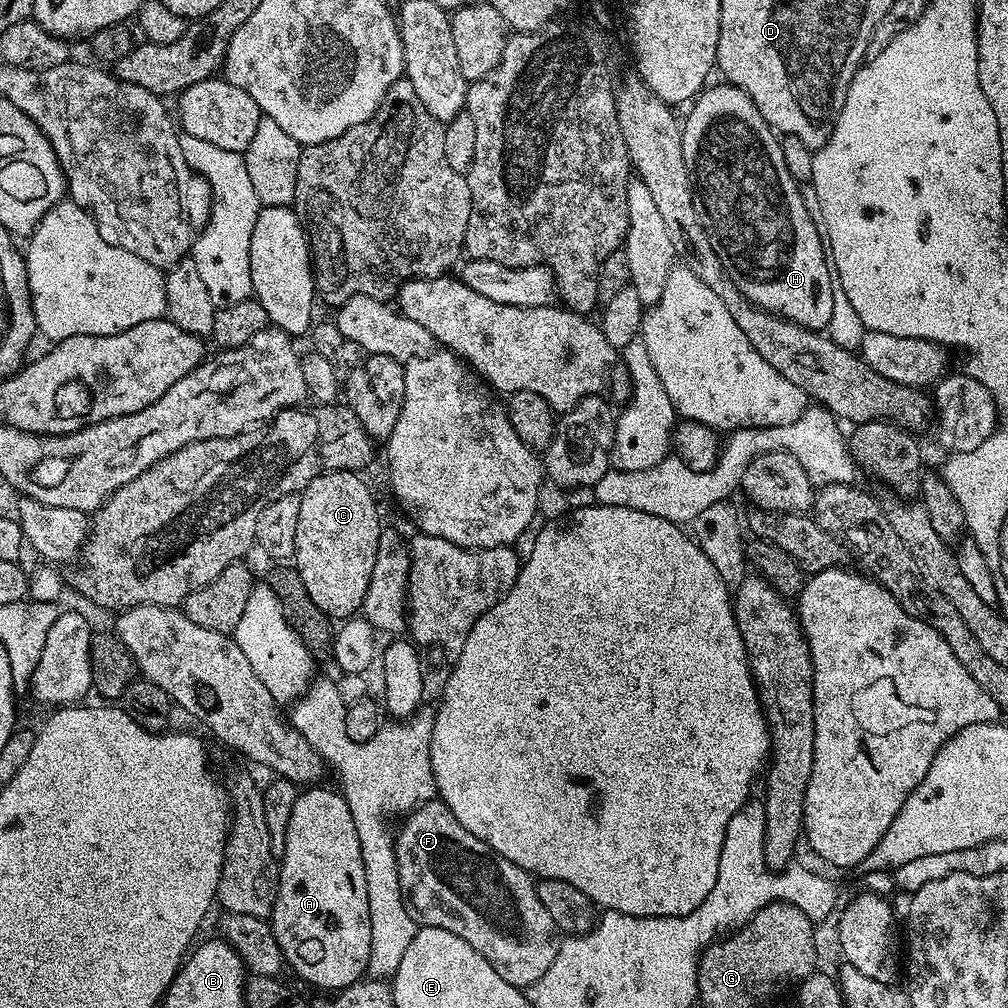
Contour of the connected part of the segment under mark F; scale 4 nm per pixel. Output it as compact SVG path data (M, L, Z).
M439 798L427 800L425 804L412 809L403 817L403 820L404 825L401 826L400 833L398 830L394 836L398 881L401 882L401 890L412 916L423 927L450 930L450 934L458 934L458 938L462 938L462 942L470 942L470 946L474 946L474 950L478 950L478 954L482 954L482 958L486 958L486 962L490 962L490 966L494 966L494 970L498 970L498 974L502 974L502 978L506 978L506 982L510 982L515 988L527 990L531 984L538 982L538 978L542 978L542 974L546 974L546 970L550 970L550 962L554 962L562 940L558 935L557 928L554 926L554 918L550 918L550 913L538 900L538 894L536 893L537 881L533 879L530 873L522 870L514 862L502 858L502 854L495 852L486 841L474 838L474 834L470 834L470 830L466 830L466 826L462 826L462 822L458 822L458 818L454 818L454 814Z

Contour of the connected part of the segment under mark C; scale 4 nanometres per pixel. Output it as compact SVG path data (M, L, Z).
M323 472L314 482L310 482L299 493L298 530L294 534L294 566L306 585L306 591L314 601L314 606L336 622L355 617L364 607L367 586L374 569L374 560L378 555L380 508L376 505L376 496L368 489L360 472Z

